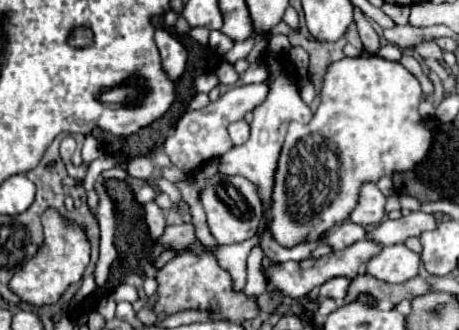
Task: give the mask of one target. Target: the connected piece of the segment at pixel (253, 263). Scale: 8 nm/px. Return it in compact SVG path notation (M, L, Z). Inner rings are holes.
M254 245L248 257L248 283L246 283L246 297L254 299L266 291L266 279L262 279L262 257L264 251L260 245Z

